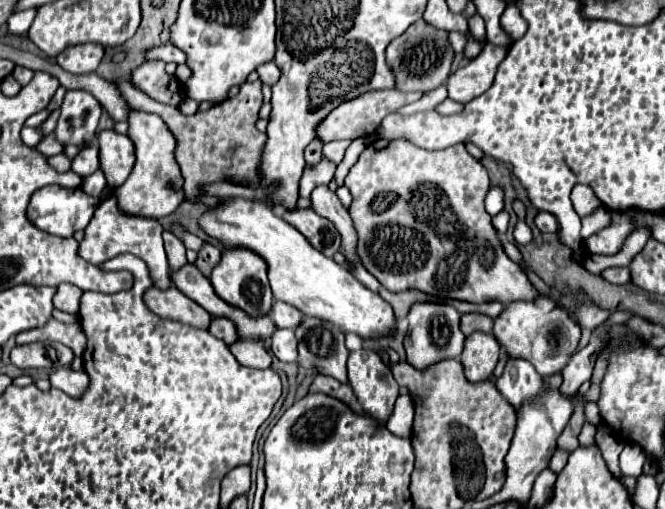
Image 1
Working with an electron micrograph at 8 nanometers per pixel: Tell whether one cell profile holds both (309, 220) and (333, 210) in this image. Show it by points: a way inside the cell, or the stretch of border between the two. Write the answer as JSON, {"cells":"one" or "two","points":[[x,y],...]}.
{"cells":"two","points":[[312,208],[315,210],[315,213],[318,213],[321,217],[328,219],[335,226],[335,229],[339,232],[339,235],[341,236],[340,249]]}

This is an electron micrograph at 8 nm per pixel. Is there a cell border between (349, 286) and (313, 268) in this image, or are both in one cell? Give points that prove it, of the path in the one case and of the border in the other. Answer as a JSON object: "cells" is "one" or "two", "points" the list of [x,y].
{"cells":"one","points":[[331,282]]}

